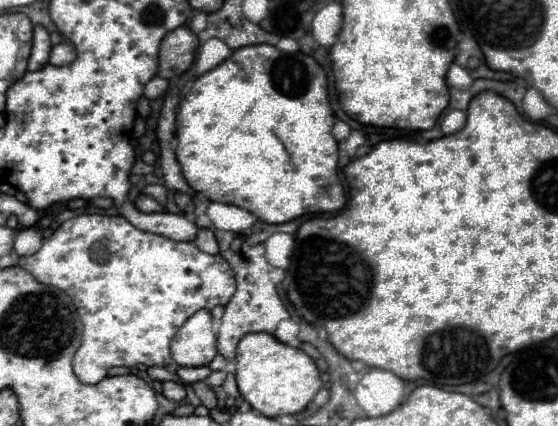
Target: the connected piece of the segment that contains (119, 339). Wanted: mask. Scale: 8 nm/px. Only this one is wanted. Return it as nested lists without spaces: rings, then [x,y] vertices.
[[[80,215],[64,221],[52,237],[44,239],[38,253],[20,257],[20,267],[32,273],[40,283],[58,287],[74,301],[84,333],[72,369],[86,385],[102,381],[112,367],[166,367],[172,363],[170,341],[178,327],[200,309],[210,311],[216,305],[226,305],[236,289],[234,273],[222,255],[208,255],[194,243],[178,243],[164,235],[140,231],[122,215]]]

